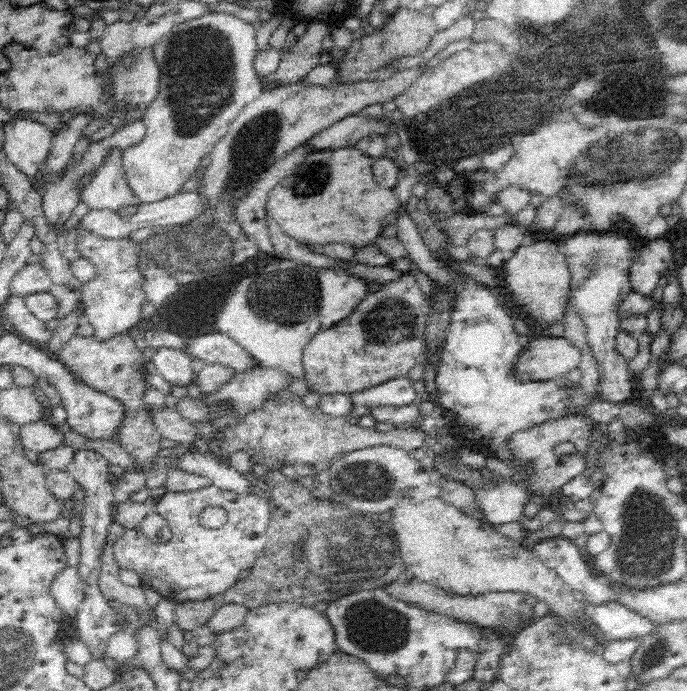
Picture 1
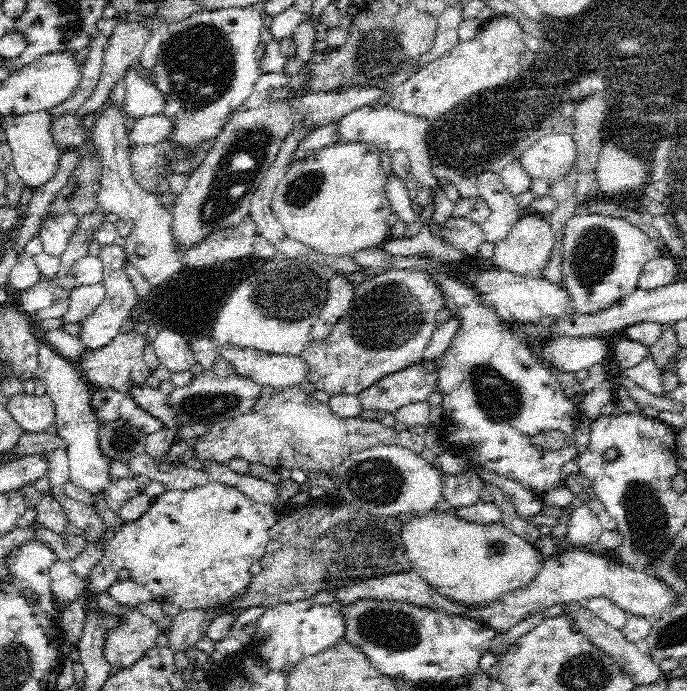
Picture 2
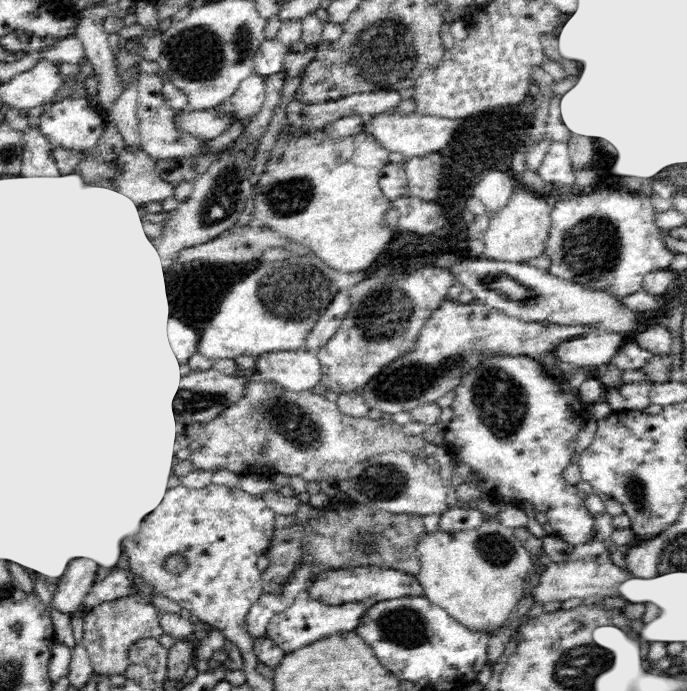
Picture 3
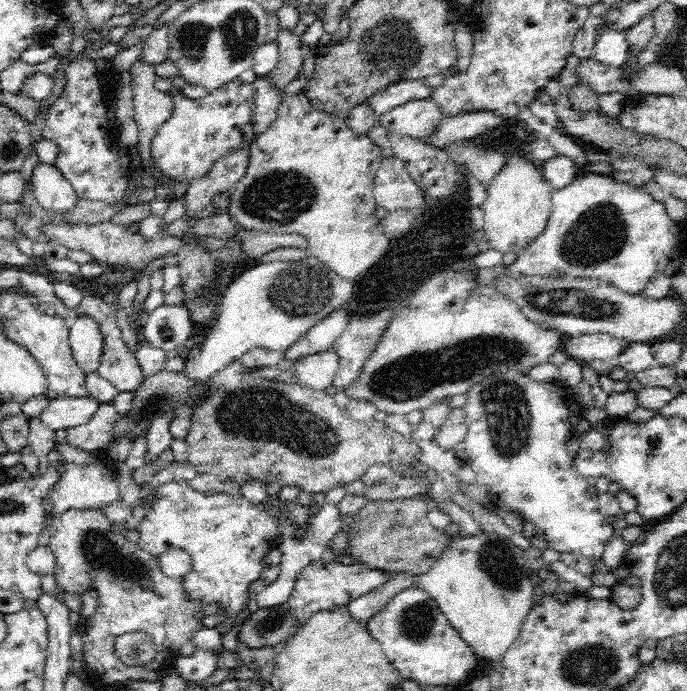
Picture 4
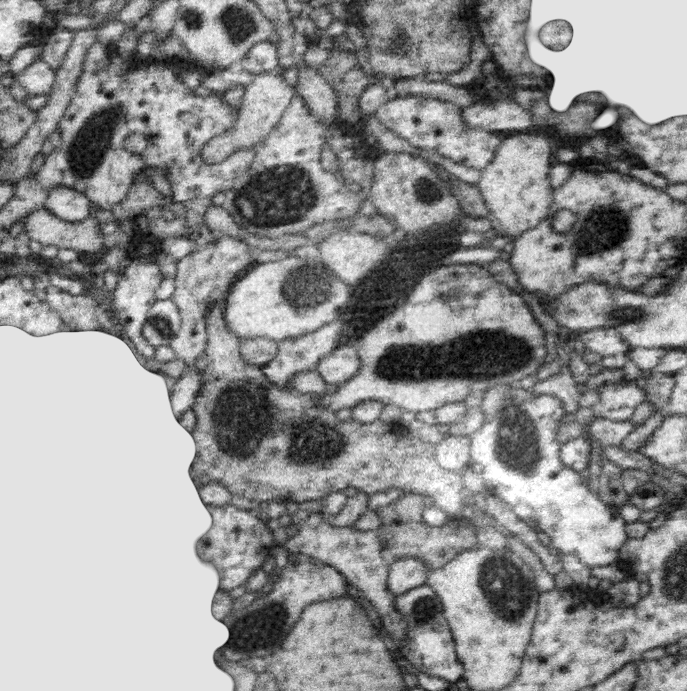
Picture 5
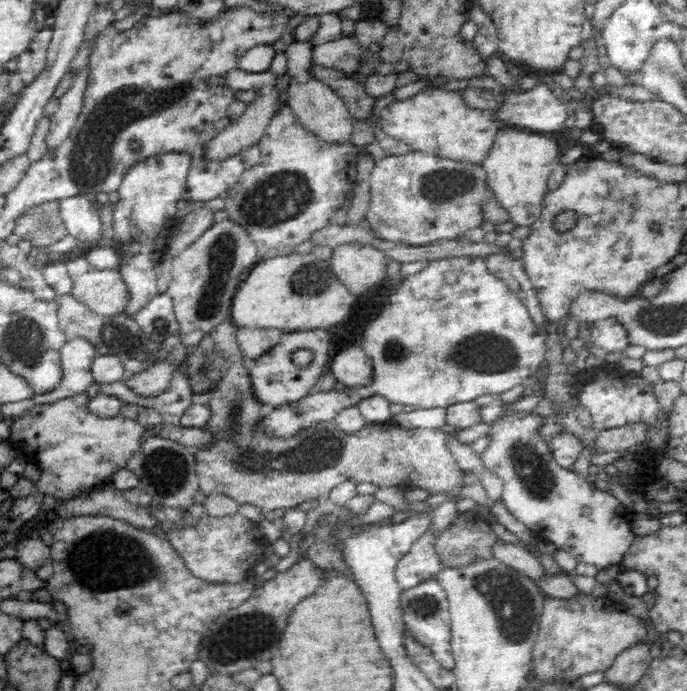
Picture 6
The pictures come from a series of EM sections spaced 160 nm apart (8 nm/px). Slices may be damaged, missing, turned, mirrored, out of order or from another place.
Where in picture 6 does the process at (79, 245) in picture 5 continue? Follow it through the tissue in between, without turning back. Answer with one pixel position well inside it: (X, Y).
(41, 226)

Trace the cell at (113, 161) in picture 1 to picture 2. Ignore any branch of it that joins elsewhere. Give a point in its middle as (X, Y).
(151, 247)

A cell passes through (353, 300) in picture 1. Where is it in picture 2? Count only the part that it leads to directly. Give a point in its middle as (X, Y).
(340, 294)

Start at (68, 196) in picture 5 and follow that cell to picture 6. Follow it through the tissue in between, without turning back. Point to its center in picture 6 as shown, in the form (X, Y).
(81, 217)

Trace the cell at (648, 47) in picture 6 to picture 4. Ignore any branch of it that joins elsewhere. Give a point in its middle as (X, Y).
(612, 48)

